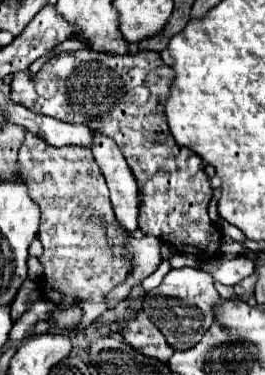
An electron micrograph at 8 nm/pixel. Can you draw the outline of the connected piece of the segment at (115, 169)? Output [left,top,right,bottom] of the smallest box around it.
[92,134,138,232]

